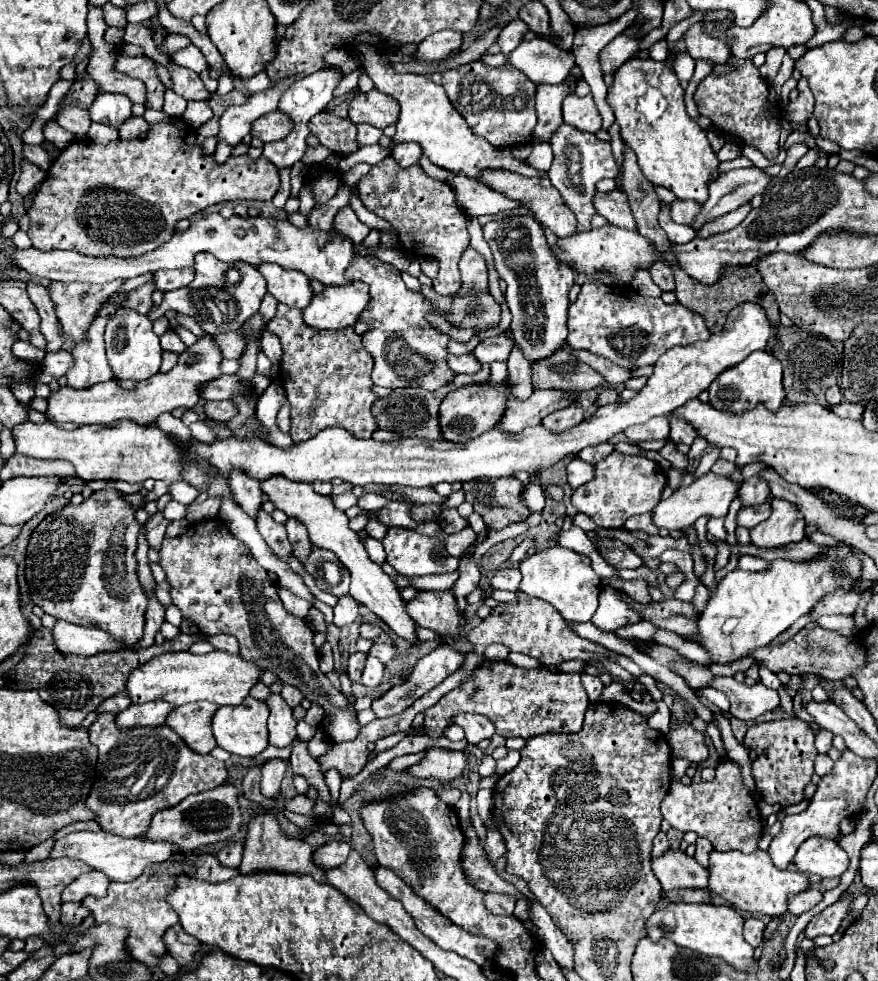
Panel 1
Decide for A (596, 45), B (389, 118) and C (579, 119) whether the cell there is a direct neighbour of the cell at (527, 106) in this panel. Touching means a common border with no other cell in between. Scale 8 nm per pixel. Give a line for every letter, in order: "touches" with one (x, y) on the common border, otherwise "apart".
A: apart
B: apart
C: apart

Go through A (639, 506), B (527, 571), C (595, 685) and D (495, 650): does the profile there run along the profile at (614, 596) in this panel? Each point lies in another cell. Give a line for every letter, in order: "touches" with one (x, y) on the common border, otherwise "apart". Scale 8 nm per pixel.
A: apart
B: touches (598, 604)
C: apart
D: apart

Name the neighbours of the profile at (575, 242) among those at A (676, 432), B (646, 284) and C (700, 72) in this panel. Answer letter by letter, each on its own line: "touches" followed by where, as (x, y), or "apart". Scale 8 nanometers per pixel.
A: apart
B: touches (635, 270)
C: apart

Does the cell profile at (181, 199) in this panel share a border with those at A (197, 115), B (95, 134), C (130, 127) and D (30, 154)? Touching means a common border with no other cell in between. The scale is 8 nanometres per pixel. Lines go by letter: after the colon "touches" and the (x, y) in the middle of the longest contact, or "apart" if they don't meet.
A: touches (188, 123)
B: touches (102, 143)
C: touches (136, 137)
D: touches (50, 165)

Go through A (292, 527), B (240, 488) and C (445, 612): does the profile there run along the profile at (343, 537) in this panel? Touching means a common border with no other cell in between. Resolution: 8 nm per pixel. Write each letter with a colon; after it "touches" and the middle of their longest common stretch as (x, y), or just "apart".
A: touches (304, 526)
B: touches (260, 487)
C: touches (409, 615)

